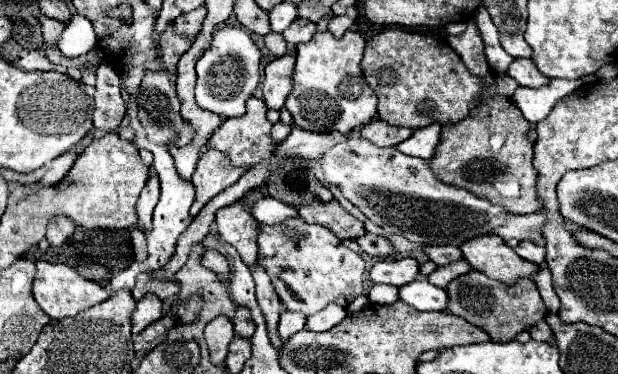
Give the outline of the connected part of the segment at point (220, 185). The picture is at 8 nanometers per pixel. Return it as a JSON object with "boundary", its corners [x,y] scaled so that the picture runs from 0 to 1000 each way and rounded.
{"boundary":[[[335,396],[316,449],[316,465],[309,476],[319,524],[316,540],[309,551],[309,578],[319,578],[322,561],[345,529],[351,524],[358,508],[364,508],[367,497],[380,492],[390,471],[393,471],[396,449],[390,444],[374,444],[367,433],[367,422],[361,417],[361,406],[348,401],[348,396]]]}

